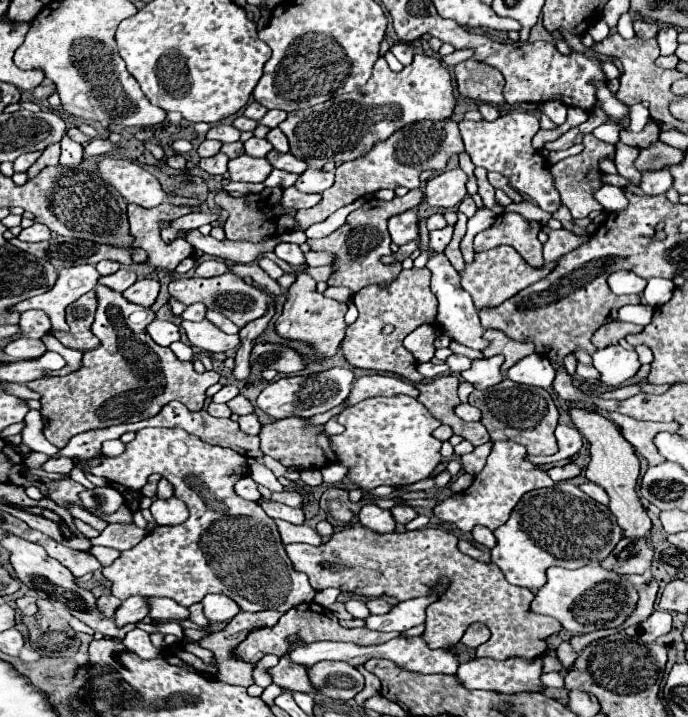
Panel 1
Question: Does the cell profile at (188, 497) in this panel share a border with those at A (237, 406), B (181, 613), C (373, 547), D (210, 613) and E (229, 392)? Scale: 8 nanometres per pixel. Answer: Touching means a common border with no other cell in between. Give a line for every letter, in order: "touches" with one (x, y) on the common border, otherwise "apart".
A: apart
B: touches (171, 598)
C: touches (297, 569)
D: touches (224, 595)
E: apart

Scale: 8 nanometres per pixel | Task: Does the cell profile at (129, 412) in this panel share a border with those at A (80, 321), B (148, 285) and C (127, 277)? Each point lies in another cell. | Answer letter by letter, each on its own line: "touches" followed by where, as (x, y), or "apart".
A: touches (92, 324)
B: touches (134, 303)
C: touches (110, 288)

